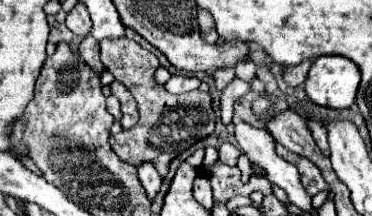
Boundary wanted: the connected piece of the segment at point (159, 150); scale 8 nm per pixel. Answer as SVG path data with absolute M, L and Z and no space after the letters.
M129 38L101 40L101 60L107 66L107 70L115 76L115 80L125 84L125 88L133 94L139 108L139 122L129 130L113 134L109 138L111 148L123 162L129 162L133 166L151 162L157 168L159 176L165 178L169 172L169 164L175 156L179 156L197 140L213 134L215 112L211 108L211 96L201 90L199 96L173 96L165 92L165 88L157 84L153 78L153 72L159 68L159 60L155 58L155 54L141 48L137 42Z

